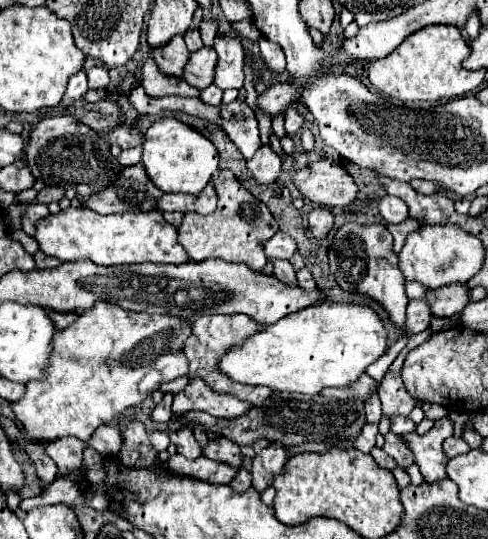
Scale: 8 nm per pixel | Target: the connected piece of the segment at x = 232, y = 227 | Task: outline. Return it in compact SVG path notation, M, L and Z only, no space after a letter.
M222 170L218 178L212 180L218 206L212 214L200 216L196 212L184 214L182 226L178 228L178 242L184 246L190 260L200 262L206 258L220 258L232 264L246 264L250 270L262 270L266 264L264 242L270 240L278 232L278 224L272 218L266 204L262 204L256 196L252 196L230 170Z

